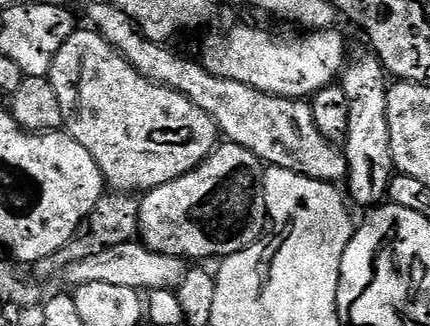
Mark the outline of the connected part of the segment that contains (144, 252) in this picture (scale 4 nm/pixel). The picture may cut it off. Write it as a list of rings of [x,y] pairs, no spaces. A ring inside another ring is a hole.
[[[140,242],[111,246],[103,250],[103,254],[95,254],[91,258],[83,258],[83,262],[75,262],[67,266],[63,273],[63,280],[78,286],[93,282],[105,282],[108,285],[131,287],[149,292],[172,289],[176,290],[183,282],[187,271],[186,261],[179,256],[168,256],[152,252]]]

